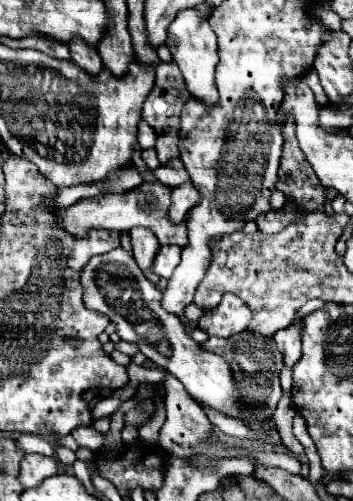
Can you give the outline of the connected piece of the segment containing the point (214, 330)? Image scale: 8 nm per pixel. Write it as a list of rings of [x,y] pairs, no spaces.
[[[226,293],[218,307],[210,309],[210,313],[208,311],[204,313],[198,327],[202,331],[206,331],[210,337],[228,339],[236,333],[242,333],[248,327],[250,317],[252,317],[252,313],[250,313],[248,305],[242,299],[238,299],[236,295]]]

